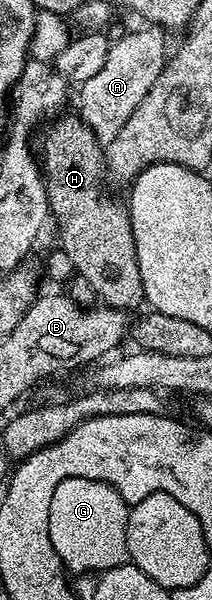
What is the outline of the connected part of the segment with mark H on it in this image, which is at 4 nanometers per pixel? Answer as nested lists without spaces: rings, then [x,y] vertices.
[[[62,114],[56,118],[43,141],[41,151],[41,169],[47,187],[47,201],[50,214],[57,221],[59,229],[59,247],[73,262],[76,274],[89,282],[102,305],[117,308],[119,311],[130,312],[144,304],[144,285],[141,282],[140,266],[137,265],[136,242],[133,241],[131,214],[105,191],[102,181],[106,178],[106,152],[104,146],[93,133],[90,126],[78,114]]]

